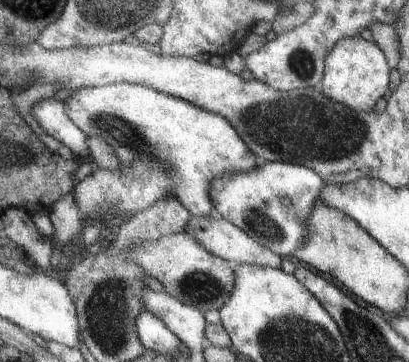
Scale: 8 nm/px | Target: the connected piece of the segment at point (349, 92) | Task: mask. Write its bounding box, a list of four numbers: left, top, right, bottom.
[321,36,393,112]

